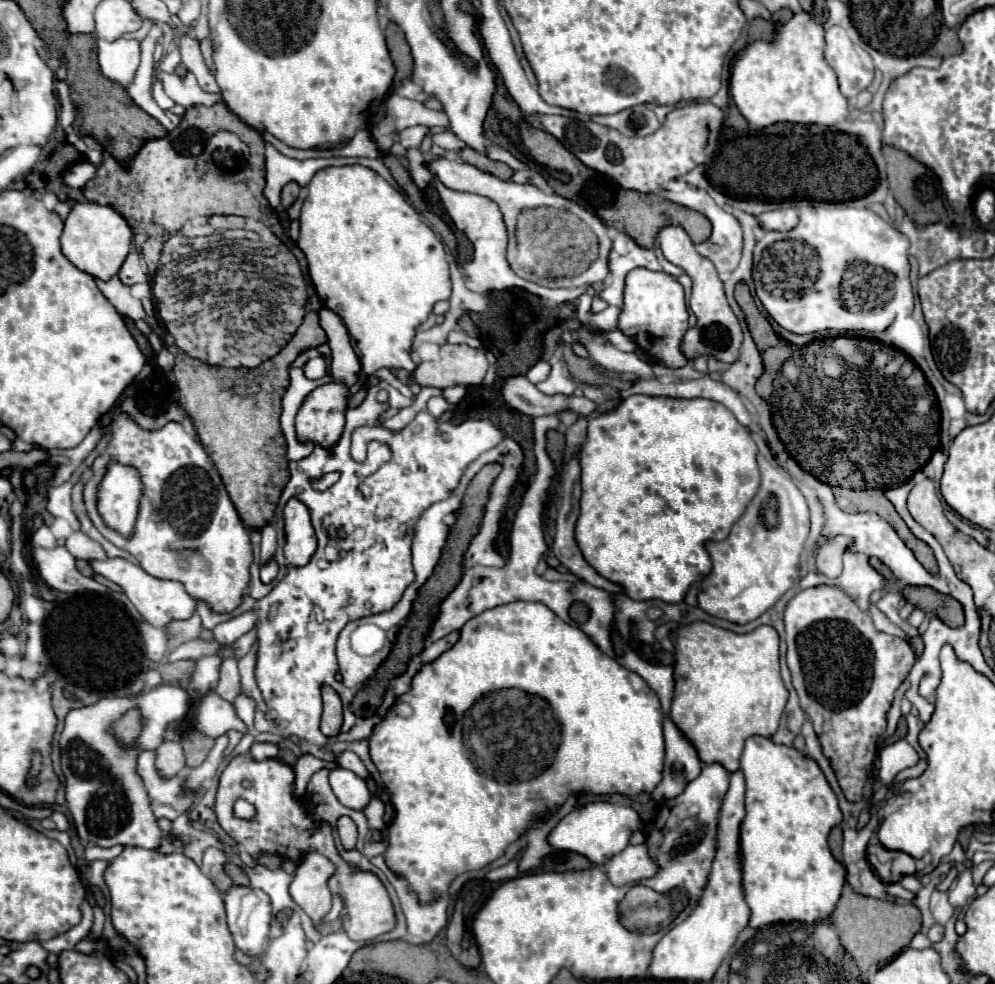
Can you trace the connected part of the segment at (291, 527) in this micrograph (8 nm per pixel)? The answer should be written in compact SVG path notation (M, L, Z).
M289 499L283 507L285 519L285 559L289 567L309 563L317 549L315 531L309 519L309 509L299 499Z

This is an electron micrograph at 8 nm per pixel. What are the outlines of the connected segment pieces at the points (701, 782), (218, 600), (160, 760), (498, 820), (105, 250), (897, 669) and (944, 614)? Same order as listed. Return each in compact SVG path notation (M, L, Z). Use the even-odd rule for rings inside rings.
M711 763L705 765L701 769L701 775L697 779L693 779L681 795L677 795L673 799L673 815L661 815L657 813L657 819L653 823L653 827L647 833L647 849L651 859L655 861L655 865L659 867L657 873L651 879L639 881L637 885L645 885L651 887L657 893L671 893L673 889L683 889L687 899L689 899L689 907L683 909L683 913L677 915L675 921L681 921L689 915L689 911L693 909L693 903L699 899L709 871L711 871L711 863L715 857L715 847L717 847L717 829L718 817L721 809L721 801L725 797L729 789L729 773L723 765ZM683 845L683 853L677 853L675 847Z
M119 413L109 423L107 431L111 435L111 441L107 449L93 461L93 475L83 489L83 501L91 523L107 541L135 555L139 565L149 575L157 579L181 581L193 599L207 601L209 607L217 613L233 611L241 603L243 589L249 583L253 549L249 543L249 531L239 521L219 473L211 473L211 459L205 449L201 449L201 443L191 433L187 433L181 423L169 421L163 429L147 431L141 429L127 413ZM109 461L137 467L145 485L133 539L123 539L119 533L105 527L101 517L97 515L97 487ZM169 549L193 551L183 551L183 559L171 559Z
M163 741L157 749L157 769L165 777L177 775L185 767L185 755L179 741Z
M515 601L509 605L489 609L481 615L473 617L471 621L467 621L465 627L461 629L461 639L451 649L447 649L443 655L439 655L435 661L421 665L417 675L411 679L411 689L407 693L403 693L399 697L399 701L407 703L413 709L411 715L401 717L397 713L397 709L389 709L387 715L381 719L381 723L377 723L373 727L373 733L369 737L369 755L371 755L373 765L377 767L383 783L387 785L391 803L395 807L395 819L389 827L389 845L383 853L385 865L397 877L407 881L409 889L417 895L419 903L423 903L423 905L435 903L439 897L447 895L449 885L459 875L473 871L473 869L483 869L485 865L499 859L505 853L507 845L517 841L517 837L531 825L531 821L537 815L557 809L567 799L567 795L589 791L595 795L621 793L621 795L637 797L643 791L651 793L657 787L657 783L661 781L661 771L663 771L663 761L665 761L665 743L663 743L663 719L665 717L663 717L661 703L659 703L655 691L637 673L633 673L621 665L615 665L615 661L611 657L607 657L583 631L563 623L557 615L553 615L553 611L549 611L541 603ZM445 713L453 713L457 717L459 725L449 729L449 725L443 721Z
M75 203L69 217L65 219L61 233L61 251L77 269L97 279L109 279L119 271L127 253L131 251L131 239L133 231L129 223L113 207L97 203Z
M815 587L797 593L785 607L787 633L787 665L793 687L799 695L799 705L813 723L823 755L829 759L837 775L843 795L855 803L863 799L863 785L877 757L877 739L885 733L885 713L891 707L893 693L907 677L915 663L915 653L901 637L893 637L875 629L869 613L861 611L843 591L835 587Z
M905 587L903 597L913 607L939 617L949 627L961 627L965 623L961 605L953 597L941 595L931 587Z

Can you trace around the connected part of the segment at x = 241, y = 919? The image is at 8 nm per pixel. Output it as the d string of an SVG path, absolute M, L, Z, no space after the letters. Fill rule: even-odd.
M231 887L223 901L235 947L249 957L259 957L269 935L271 899L257 889Z

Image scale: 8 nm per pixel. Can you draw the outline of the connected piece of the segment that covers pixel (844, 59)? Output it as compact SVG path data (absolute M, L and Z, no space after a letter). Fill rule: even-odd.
M829 27L825 31L825 43L825 61L837 73L841 93L853 99L873 81L873 59L843 27Z

